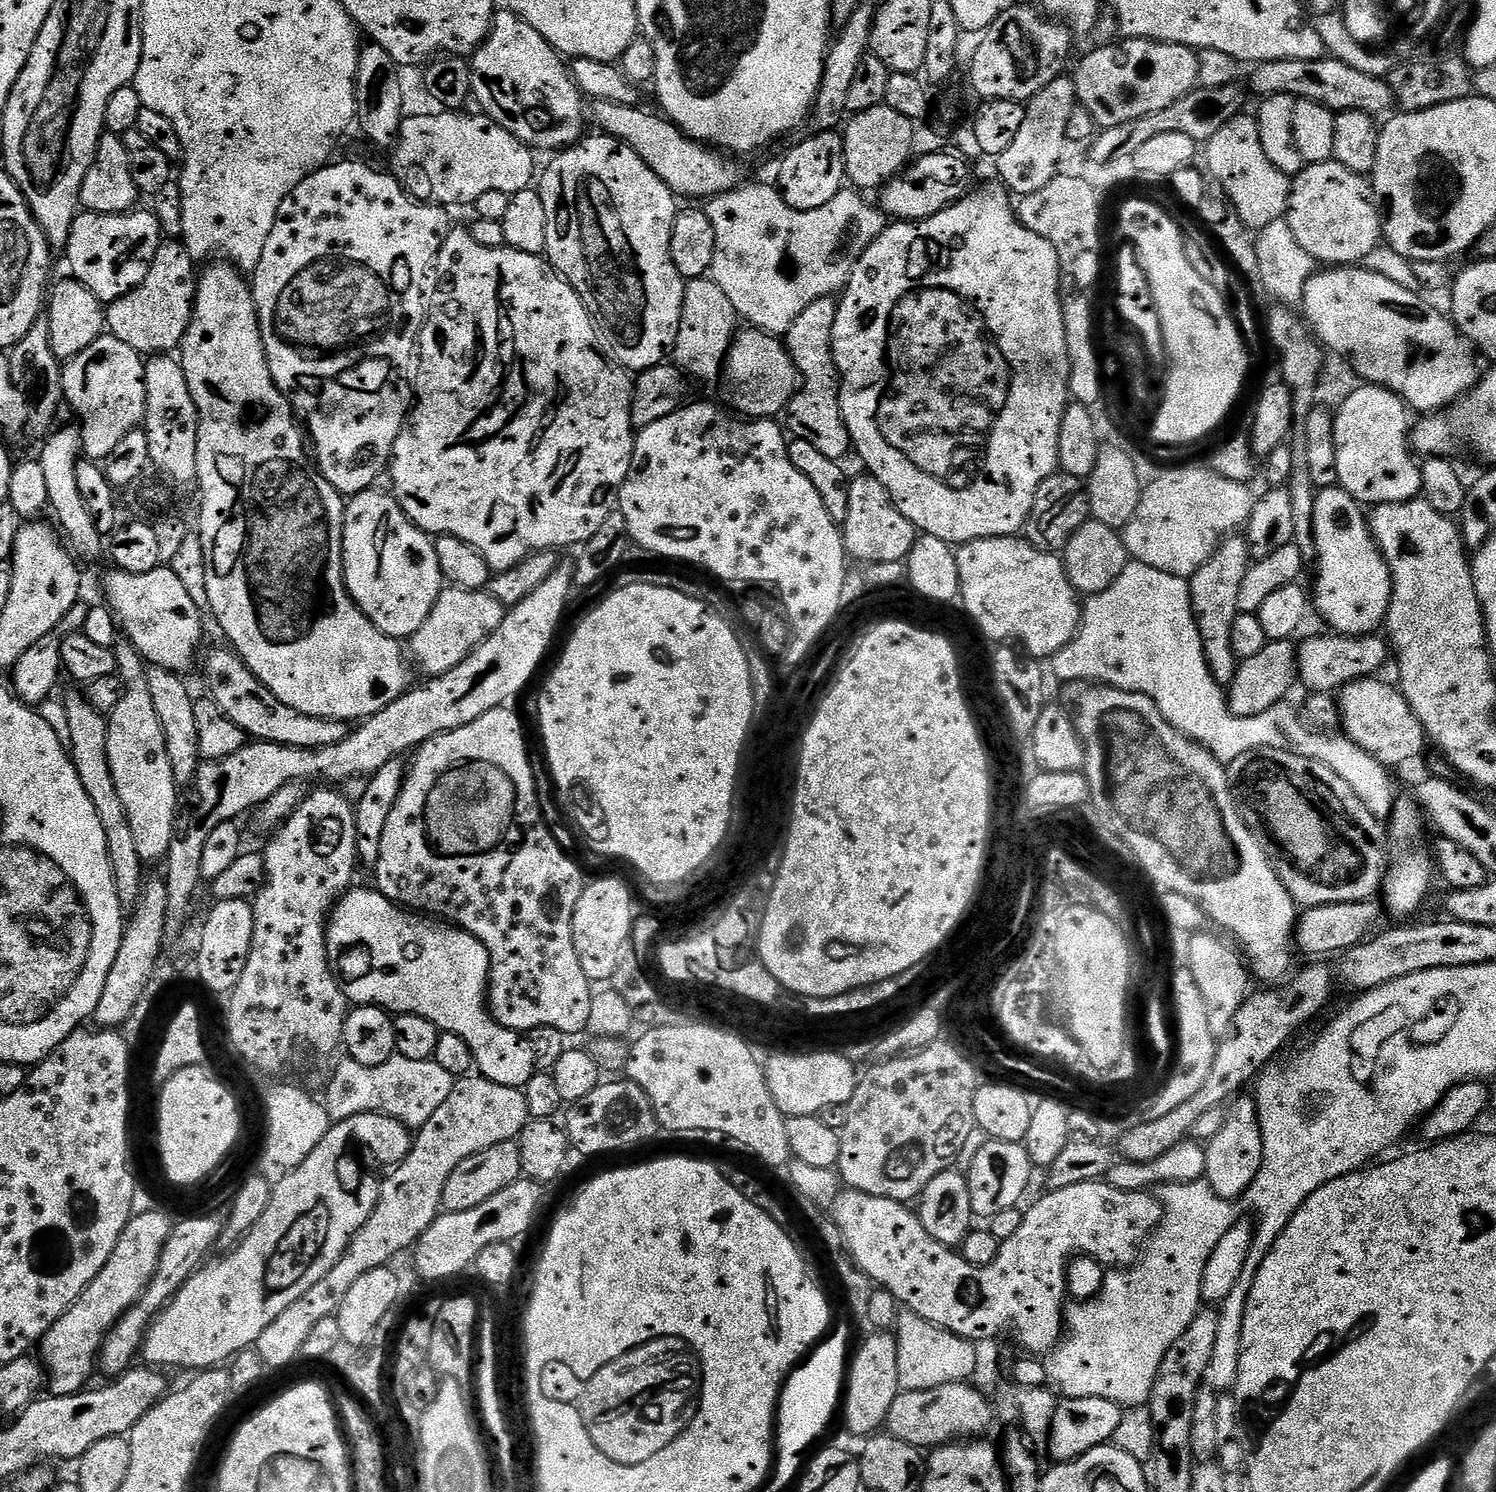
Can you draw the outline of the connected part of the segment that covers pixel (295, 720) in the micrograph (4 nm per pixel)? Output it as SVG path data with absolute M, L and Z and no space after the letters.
M231 647L216 648L208 657L205 658L204 664L204 684L208 687L207 695L216 705L226 714L228 720L237 724L243 729L245 735L253 741L263 742L265 744L285 744L295 748L325 748L334 746L348 737L350 728L345 721L327 720L326 718L314 718L294 710L294 706L286 706L271 690L257 678L254 673L244 665L241 656L236 655Z

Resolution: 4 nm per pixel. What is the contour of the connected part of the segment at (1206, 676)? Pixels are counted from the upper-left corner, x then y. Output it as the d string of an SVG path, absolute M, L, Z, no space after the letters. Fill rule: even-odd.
M1130 562L1126 570L1114 580L1109 588L1087 597L1083 601L1080 613L1080 628L1076 637L1062 650L1050 657L1050 672L1063 682L1087 680L1094 684L1109 684L1111 688L1121 688L1127 692L1137 692L1148 696L1158 706L1162 718L1174 726L1186 738L1201 744L1221 764L1233 764L1242 754L1250 754L1259 748L1286 750L1298 754L1302 758L1310 758L1322 762L1342 782L1354 790L1354 794L1374 814L1376 819L1387 821L1392 815L1398 799L1396 788L1392 785L1389 765L1378 762L1362 746L1358 746L1343 734L1329 734L1317 730L1304 719L1303 715L1289 702L1281 702L1270 706L1262 714L1254 714L1250 718L1235 716L1228 708L1225 689L1214 678L1210 666L1206 662L1206 654L1202 650L1202 634L1198 634L1198 626L1192 609L1190 583L1185 577L1166 574L1166 570L1154 570L1154 566Z

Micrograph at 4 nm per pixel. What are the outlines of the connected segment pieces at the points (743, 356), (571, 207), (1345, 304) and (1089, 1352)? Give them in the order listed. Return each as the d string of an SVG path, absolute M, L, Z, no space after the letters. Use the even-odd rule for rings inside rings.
M744 331L733 340L726 361L728 384L736 391L735 411L757 420L779 417L779 412L781 415L796 395L798 377L794 362L783 339L771 336L769 332Z
M585 135L579 142L563 149L559 154L553 155L556 157L549 162L544 177L542 177L543 172L539 177L538 191L542 198L542 206L546 206L546 246L544 252L548 263L555 268L557 274L563 276L564 281L578 294L578 298L582 298L586 310L592 316L593 324L596 325L596 331L607 355L621 369L632 374L639 374L646 371L647 368L665 363L673 355L676 347L680 315L684 309L684 285L686 283L674 266L674 258L670 258L670 234L674 230L678 200L674 193L668 189L666 182L662 182L662 178L658 178L658 174L654 174L654 170L650 170L650 166L646 166L646 162L642 162L642 158L638 158L638 154L634 154L634 150L630 150L630 146L626 146L621 140L616 140L612 136L595 135Z
M1332 266L1317 271L1306 282L1302 316L1316 340L1329 353L1336 353L1348 360L1361 381L1379 384L1395 392L1413 413L1439 412L1459 401L1476 387L1477 353L1467 338L1459 332L1447 315L1431 308L1420 292L1402 290L1398 282L1382 278L1363 266Z
M1204 1180L1181 1184L1161 1183L1158 1199L1160 1225L1150 1237L1150 1247L1131 1267L1120 1266L1105 1271L1100 1292L1090 1300L1073 1303L1065 1311L1066 1331L1046 1360L1049 1381L1056 1383L1069 1400L1106 1398L1121 1406L1140 1404L1140 1408L1129 1407L1124 1411L1122 1422L1118 1422L1118 1430L1113 1434L1111 1443L1126 1450L1130 1458L1141 1462L1151 1461L1154 1450L1154 1418L1144 1405L1147 1405L1152 1395L1152 1387L1163 1358L1202 1310L1202 1270L1206 1270L1206 1262L1210 1262L1214 1246L1222 1242L1222 1234L1226 1234L1226 1230L1230 1230L1230 1226L1234 1226L1238 1219L1237 1205L1216 1196Z

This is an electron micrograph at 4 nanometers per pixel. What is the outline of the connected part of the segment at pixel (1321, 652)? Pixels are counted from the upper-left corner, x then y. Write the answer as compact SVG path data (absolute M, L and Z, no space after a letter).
M1383 635L1366 636L1312 636L1309 640L1299 641L1296 649L1296 670L1299 683L1305 684L1312 694L1328 694L1332 684L1343 686L1353 680L1363 680L1377 675L1376 672L1390 660L1390 644Z

